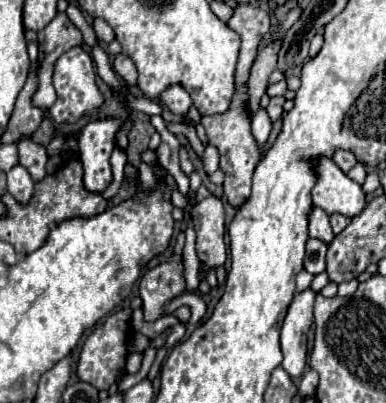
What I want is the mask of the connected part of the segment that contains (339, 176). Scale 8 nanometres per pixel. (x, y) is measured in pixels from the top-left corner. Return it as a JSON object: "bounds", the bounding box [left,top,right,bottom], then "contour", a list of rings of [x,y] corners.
{"bounds":[313,158,365,218],"contour":[[[321,158],[317,164],[319,180],[313,186],[313,204],[327,214],[343,214],[347,218],[357,216],[365,208],[363,188],[351,180],[341,168],[329,160]]]}

